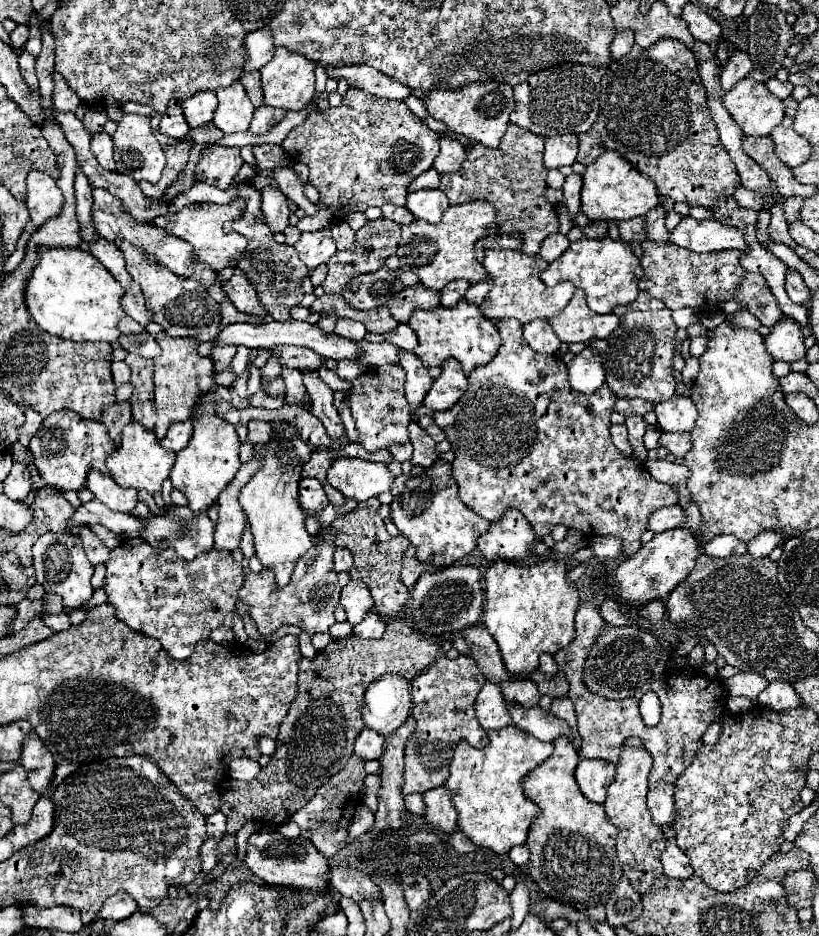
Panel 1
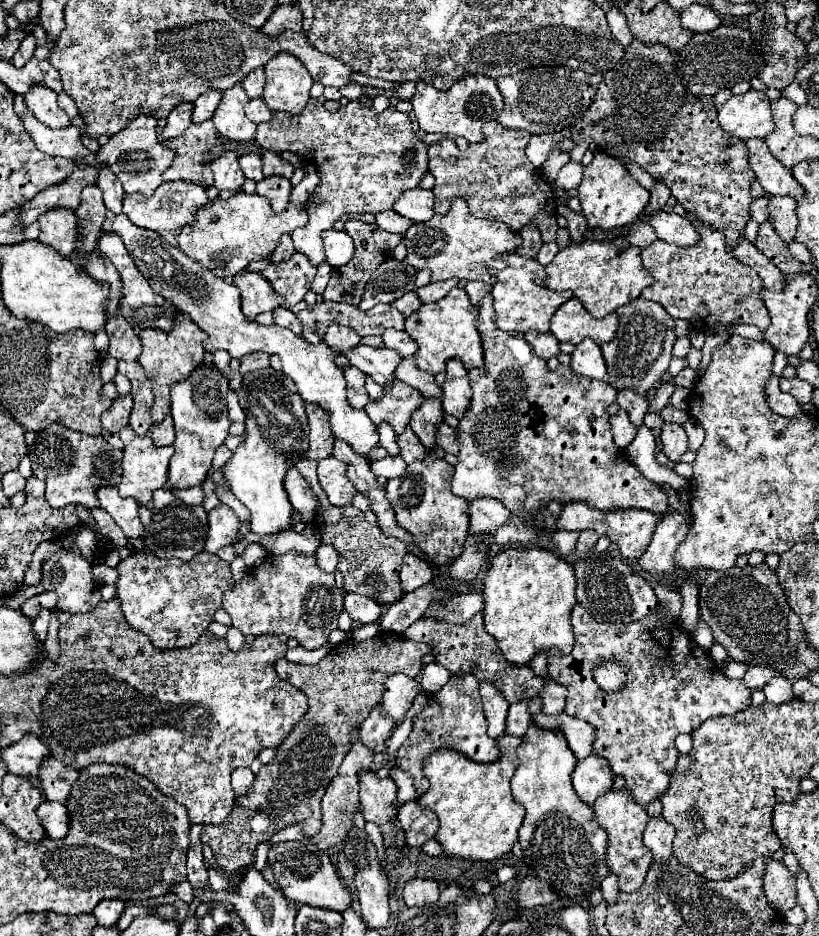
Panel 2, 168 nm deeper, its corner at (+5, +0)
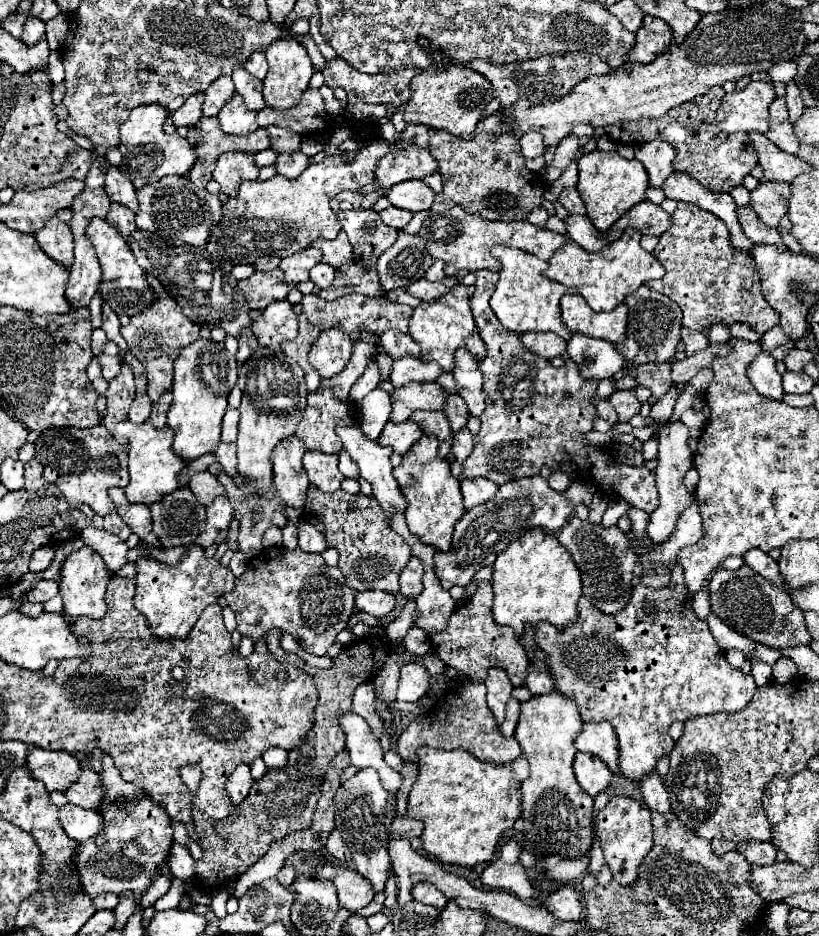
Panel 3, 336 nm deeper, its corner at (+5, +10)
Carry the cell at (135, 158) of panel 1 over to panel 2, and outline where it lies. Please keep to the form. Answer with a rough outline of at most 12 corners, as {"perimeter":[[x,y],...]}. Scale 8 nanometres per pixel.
{"perimeter":[[156,118],[112,136],[100,162],[128,194],[152,196],[176,156]]}

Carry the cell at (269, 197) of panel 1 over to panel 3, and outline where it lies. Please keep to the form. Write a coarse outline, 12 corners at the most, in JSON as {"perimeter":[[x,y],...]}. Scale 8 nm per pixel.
{"perimeter":[[302,152],[278,154],[274,166],[284,178],[298,178],[308,166]]}

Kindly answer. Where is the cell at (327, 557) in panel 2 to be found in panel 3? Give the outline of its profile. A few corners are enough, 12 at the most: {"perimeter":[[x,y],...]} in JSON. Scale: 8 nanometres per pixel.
{"perimeter":[[302,524],[298,542],[304,552],[326,552],[324,534]]}

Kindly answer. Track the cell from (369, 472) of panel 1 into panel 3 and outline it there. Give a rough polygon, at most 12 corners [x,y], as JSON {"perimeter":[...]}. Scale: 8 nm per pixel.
{"perimeter":[[306,452],[304,470],[322,492],[340,490],[334,454]]}

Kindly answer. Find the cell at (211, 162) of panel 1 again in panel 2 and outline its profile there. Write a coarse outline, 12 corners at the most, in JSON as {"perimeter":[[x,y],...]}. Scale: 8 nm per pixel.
{"perimeter":[[224,154],[212,162],[218,190],[240,190],[246,176],[238,154]]}

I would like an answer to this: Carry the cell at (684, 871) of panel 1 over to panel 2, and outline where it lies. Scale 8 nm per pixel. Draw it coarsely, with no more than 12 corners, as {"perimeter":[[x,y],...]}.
{"perimeter":[[662,816],[650,818],[644,844],[654,860],[672,856],[674,826]]}

